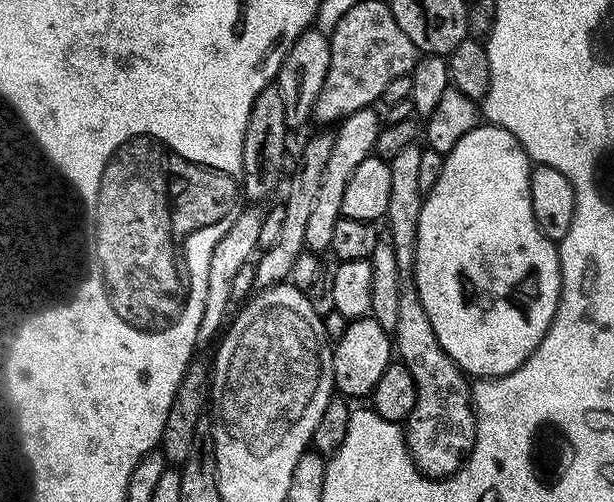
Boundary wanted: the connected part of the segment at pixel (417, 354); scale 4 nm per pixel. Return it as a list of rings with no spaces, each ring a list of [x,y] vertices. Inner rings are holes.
[[[418,143],[405,146],[401,154],[390,160],[389,170],[389,210],[385,217],[389,242],[397,254],[397,270],[399,271],[399,298],[397,326],[393,333],[393,348],[398,359],[407,367],[409,374],[413,374],[417,386],[417,402],[405,421],[405,435],[407,449],[411,461],[417,465],[424,476],[433,480],[444,480],[446,476],[453,476],[463,466],[464,460],[471,454],[471,447],[475,444],[475,409],[473,407],[473,384],[466,372],[462,372],[441,350],[437,342],[437,334],[433,334],[433,326],[425,314],[415,289],[415,247],[417,246],[417,226],[421,218],[425,193],[421,190],[421,154],[423,148]]]

